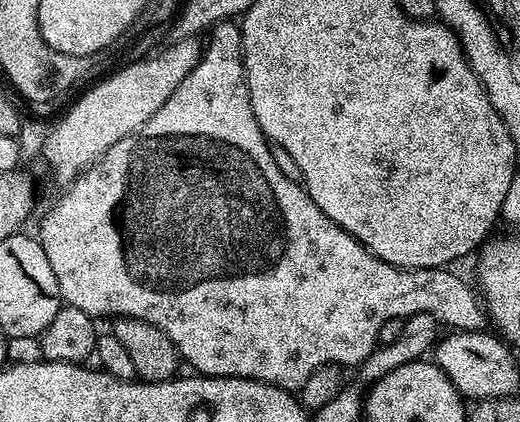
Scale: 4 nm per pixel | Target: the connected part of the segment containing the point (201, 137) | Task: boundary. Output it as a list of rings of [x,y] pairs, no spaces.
[[[220,20],[214,24],[211,29],[209,44],[202,51],[201,60],[191,70],[191,74],[187,74],[187,78],[183,78],[183,82],[179,82],[179,86],[175,90],[175,94],[171,94],[171,98],[167,98],[167,102],[163,102],[163,106],[159,106],[159,110],[155,110],[155,114],[149,119],[138,132],[132,132],[127,138],[123,138],[119,142],[115,142],[115,146],[111,146],[101,156],[97,163],[90,168],[86,168],[72,184],[64,189],[65,192],[57,200],[57,205],[46,214],[41,220],[41,232],[39,231],[39,239],[43,246],[43,254],[47,254],[47,262],[51,262],[51,270],[55,270],[55,282],[59,282],[59,290],[61,291],[61,299],[70,308],[78,308],[94,318],[100,316],[109,316],[108,318],[128,318],[131,320],[142,320],[151,326],[155,326],[159,330],[163,330],[163,334],[167,334],[167,338],[171,338],[171,342],[177,348],[178,357],[182,361],[185,360],[190,364],[194,373],[202,376],[238,376],[244,380],[260,380],[262,384],[273,384],[277,388],[288,388],[290,390],[300,390],[307,378],[319,370],[325,364],[335,364],[338,366],[346,366],[345,364],[353,364],[359,366],[372,354],[374,348],[378,347],[377,335],[379,334],[379,326],[383,326],[383,322],[387,322],[387,318],[399,318],[404,320],[406,316],[414,316],[415,314],[431,314],[431,318],[438,325],[446,324],[446,329],[460,330],[462,332],[480,332],[486,327],[487,313],[478,289],[472,283],[469,284],[465,280],[460,280],[455,273],[449,272],[448,267],[443,268],[397,268],[393,264],[383,262],[375,253],[369,251],[368,248],[359,243],[351,234],[347,234],[347,230],[343,230],[335,222],[331,222],[331,218],[327,218],[327,214],[323,214],[323,210],[319,210],[319,206],[309,197],[309,193],[305,191],[301,184],[291,182],[287,178],[283,178],[283,170],[279,170],[279,166],[275,166],[275,158],[271,158],[271,150],[269,149],[270,141],[266,140],[265,135],[261,132],[259,122],[255,118],[255,114],[251,110],[251,98],[249,97],[249,87],[245,81],[245,57],[241,55],[241,25],[233,20]]]

